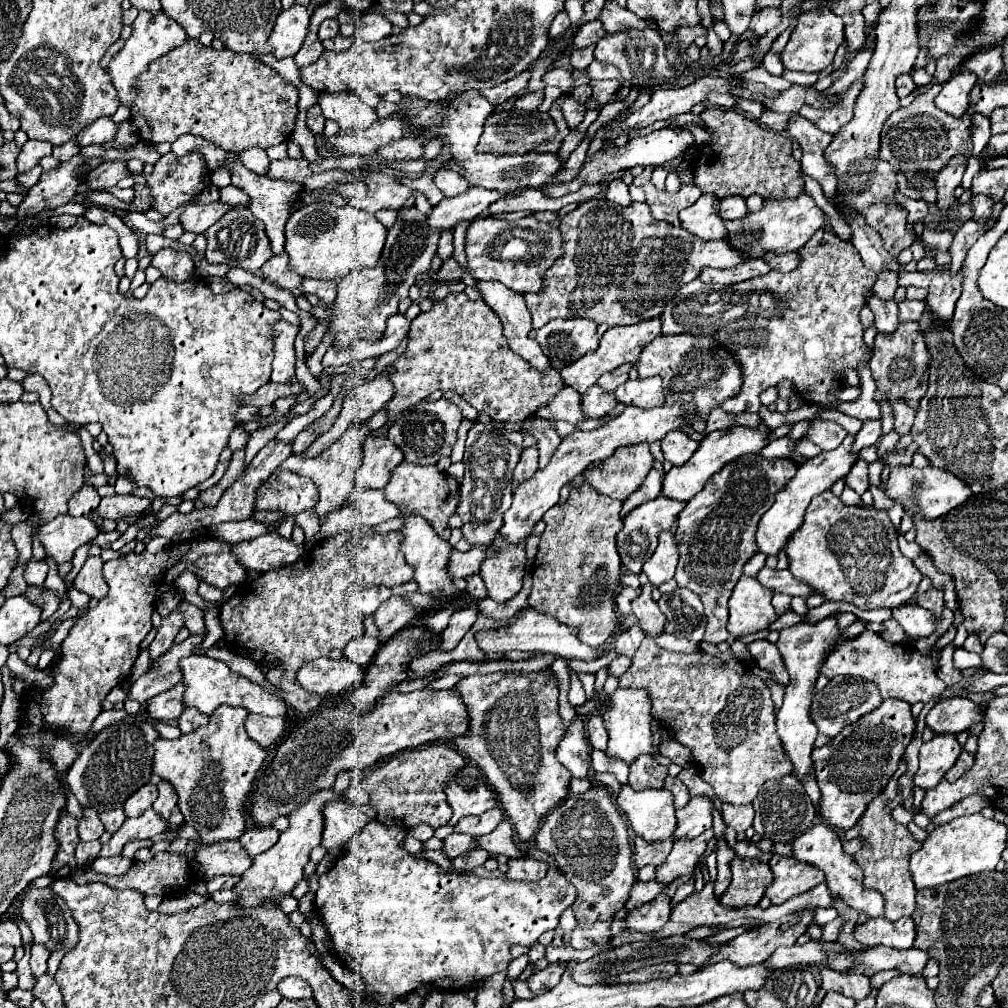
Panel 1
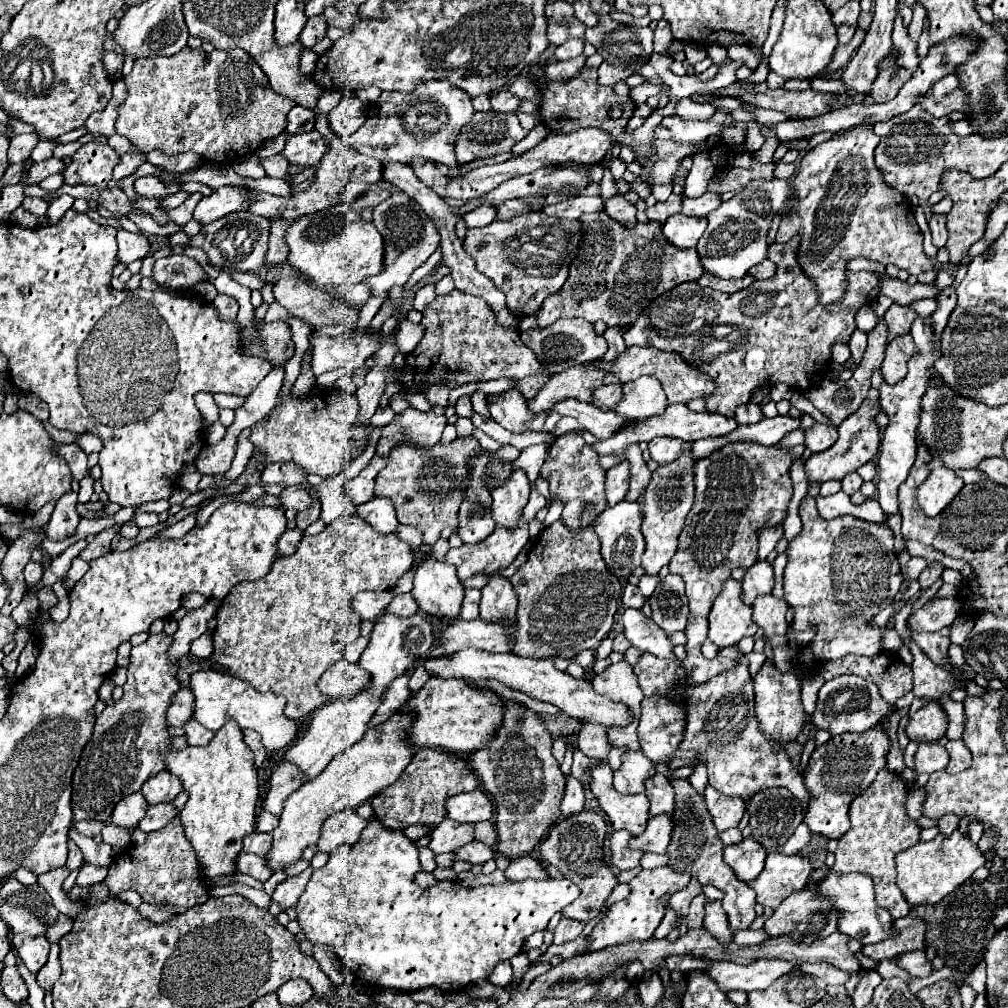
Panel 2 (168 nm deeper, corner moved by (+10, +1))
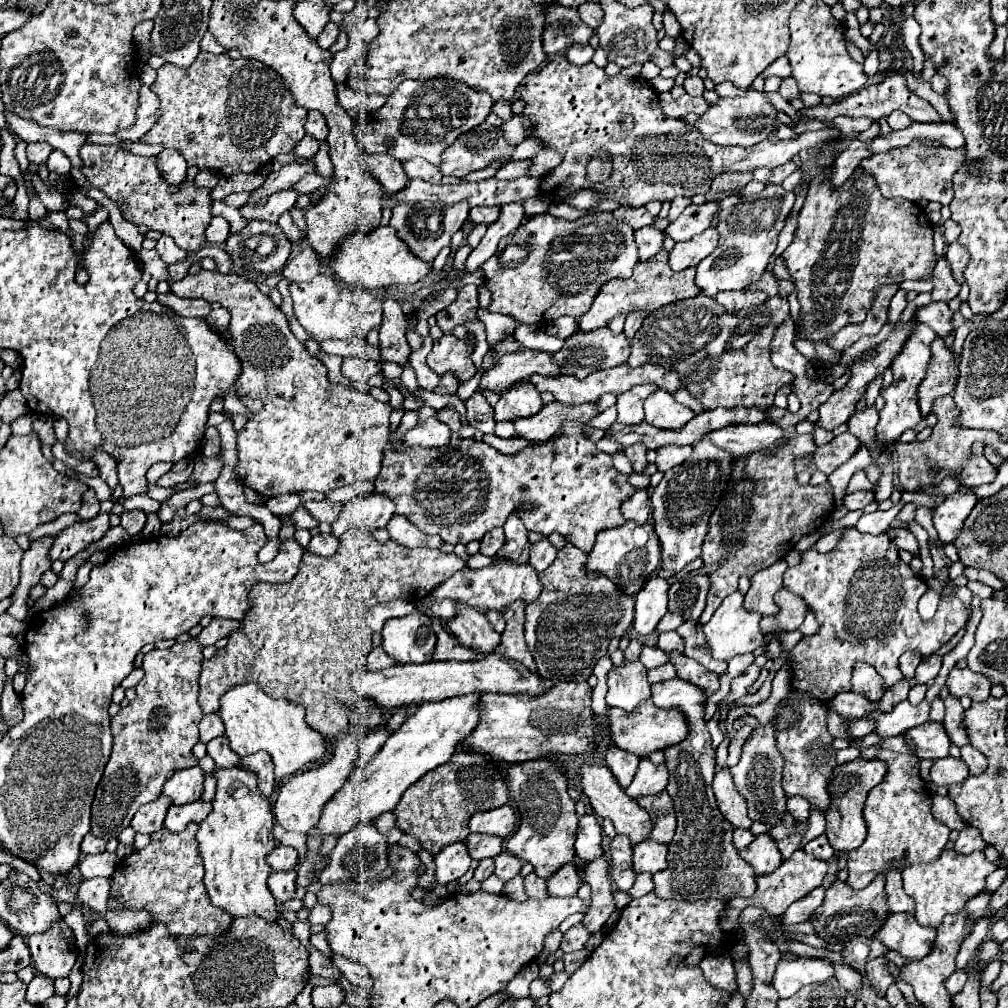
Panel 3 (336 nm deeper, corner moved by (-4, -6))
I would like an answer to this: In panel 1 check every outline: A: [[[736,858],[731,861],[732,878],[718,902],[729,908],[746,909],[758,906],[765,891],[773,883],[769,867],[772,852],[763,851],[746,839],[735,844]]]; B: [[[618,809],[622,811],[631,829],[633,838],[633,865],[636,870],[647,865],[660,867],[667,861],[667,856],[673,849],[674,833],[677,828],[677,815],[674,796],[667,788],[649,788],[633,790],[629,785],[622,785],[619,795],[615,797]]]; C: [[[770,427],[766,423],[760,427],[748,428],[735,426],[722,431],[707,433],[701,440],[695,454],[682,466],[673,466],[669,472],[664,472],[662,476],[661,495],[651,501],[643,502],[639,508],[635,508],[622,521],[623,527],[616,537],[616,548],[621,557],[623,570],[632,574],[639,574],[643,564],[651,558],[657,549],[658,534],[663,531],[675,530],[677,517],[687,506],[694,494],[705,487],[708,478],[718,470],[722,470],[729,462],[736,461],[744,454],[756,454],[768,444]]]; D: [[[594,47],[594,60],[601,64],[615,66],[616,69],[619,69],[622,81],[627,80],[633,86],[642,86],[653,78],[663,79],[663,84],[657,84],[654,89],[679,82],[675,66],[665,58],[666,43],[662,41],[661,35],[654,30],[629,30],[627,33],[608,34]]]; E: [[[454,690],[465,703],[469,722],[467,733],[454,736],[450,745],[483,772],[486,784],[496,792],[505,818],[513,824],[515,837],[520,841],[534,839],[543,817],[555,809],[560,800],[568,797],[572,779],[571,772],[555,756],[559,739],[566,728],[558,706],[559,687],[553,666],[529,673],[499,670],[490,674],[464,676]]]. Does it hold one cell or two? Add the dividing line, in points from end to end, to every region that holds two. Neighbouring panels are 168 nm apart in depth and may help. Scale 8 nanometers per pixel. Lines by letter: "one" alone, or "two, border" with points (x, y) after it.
A: two, border (736, 857), (749, 857), (767, 863)
B: two, border (633, 836), (639, 835), (648, 841), (673, 839)
C: two, border (661, 495), (674, 499), (686, 502)
D: one
E: one

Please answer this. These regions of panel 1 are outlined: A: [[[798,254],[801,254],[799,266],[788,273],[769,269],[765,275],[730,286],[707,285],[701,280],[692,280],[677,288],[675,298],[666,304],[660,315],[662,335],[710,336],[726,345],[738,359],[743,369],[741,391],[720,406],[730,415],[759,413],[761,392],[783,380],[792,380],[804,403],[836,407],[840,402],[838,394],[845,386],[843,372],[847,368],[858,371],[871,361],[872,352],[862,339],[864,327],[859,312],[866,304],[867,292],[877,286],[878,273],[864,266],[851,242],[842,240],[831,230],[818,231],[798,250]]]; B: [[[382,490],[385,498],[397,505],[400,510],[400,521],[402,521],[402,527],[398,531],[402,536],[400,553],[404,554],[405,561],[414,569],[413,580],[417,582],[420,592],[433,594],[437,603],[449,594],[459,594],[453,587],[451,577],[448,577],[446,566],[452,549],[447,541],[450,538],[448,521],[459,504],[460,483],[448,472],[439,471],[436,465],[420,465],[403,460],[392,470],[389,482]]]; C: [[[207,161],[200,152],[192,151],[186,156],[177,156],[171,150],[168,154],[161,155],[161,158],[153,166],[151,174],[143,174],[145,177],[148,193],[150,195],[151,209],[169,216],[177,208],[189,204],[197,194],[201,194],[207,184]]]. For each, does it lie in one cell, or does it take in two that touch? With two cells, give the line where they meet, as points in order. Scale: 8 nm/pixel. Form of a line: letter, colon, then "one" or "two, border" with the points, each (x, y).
A: one
B: two, border (400, 513), (418, 513), (440, 537), (446, 540)
C: one

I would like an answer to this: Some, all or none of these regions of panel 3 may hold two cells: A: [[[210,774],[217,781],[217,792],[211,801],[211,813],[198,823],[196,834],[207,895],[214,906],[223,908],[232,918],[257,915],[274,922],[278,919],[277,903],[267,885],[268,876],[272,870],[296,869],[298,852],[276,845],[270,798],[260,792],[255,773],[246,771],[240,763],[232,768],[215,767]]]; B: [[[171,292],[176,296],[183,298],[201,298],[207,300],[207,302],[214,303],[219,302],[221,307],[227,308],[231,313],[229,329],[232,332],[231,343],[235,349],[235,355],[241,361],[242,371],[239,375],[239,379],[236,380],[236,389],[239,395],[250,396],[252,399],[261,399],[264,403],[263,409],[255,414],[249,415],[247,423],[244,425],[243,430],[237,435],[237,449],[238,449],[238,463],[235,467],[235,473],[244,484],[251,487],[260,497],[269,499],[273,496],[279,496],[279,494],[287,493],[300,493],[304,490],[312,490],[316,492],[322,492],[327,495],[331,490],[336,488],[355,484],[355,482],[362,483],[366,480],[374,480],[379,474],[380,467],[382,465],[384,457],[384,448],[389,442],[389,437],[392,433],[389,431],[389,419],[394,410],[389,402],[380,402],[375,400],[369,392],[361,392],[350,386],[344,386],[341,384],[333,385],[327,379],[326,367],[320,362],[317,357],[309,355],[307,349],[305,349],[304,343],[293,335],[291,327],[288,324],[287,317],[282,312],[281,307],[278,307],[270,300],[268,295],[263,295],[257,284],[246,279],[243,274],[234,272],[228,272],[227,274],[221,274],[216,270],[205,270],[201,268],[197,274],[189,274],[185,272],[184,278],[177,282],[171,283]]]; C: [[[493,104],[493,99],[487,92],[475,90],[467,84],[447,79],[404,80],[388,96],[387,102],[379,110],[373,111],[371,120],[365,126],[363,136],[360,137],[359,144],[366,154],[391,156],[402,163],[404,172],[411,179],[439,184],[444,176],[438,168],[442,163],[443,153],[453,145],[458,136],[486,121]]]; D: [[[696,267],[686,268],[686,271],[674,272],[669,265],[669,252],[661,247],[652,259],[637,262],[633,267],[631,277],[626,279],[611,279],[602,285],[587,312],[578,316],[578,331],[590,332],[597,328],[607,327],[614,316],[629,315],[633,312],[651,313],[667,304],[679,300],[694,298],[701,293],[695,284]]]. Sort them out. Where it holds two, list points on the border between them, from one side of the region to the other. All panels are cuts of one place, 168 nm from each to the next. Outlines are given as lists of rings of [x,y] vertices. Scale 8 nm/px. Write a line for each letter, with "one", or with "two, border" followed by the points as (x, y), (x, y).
A: two, border (275, 844), (265, 857), (266, 863), (272, 869)
B: one
C: two, border (402, 163), (412, 157), (420, 156), (437, 166)
D: one

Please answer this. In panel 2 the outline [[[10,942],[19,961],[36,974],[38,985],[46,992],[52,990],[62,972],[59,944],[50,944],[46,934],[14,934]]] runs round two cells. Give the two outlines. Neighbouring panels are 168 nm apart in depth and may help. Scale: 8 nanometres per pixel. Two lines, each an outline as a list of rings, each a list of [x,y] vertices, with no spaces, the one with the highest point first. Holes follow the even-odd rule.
[[[14,934],[11,935],[10,942],[19,961],[26,965],[32,974],[39,972],[47,963],[51,944],[46,934],[36,936]]]
[[[58,943],[51,944],[49,958],[45,966],[39,969],[36,973],[36,981],[40,987],[47,990],[52,990],[53,985],[57,982],[57,979],[61,976],[62,968],[60,963],[60,948]]]

